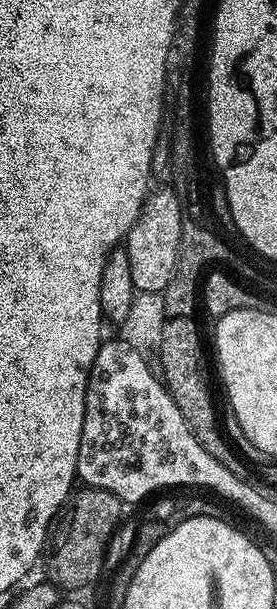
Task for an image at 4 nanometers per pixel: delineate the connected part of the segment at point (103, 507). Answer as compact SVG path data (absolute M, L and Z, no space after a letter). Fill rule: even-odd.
M85 487L79 491L68 500L51 533L52 578L62 588L85 587L100 575L105 563L107 543L123 510L121 499L110 491L103 491L99 487Z

